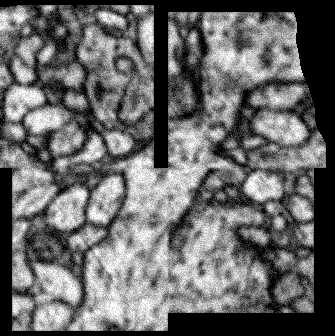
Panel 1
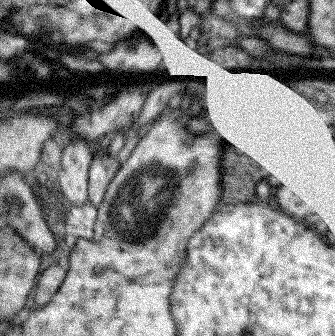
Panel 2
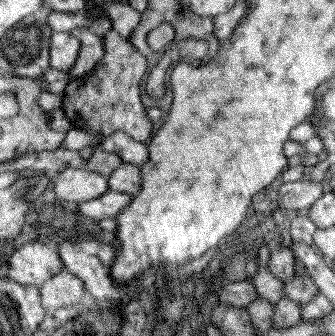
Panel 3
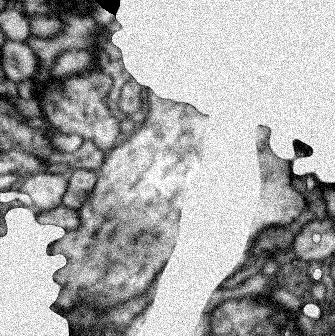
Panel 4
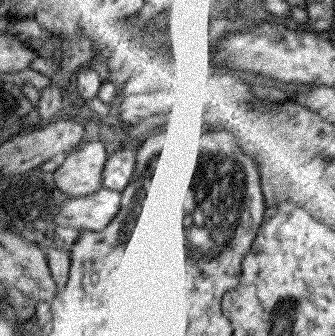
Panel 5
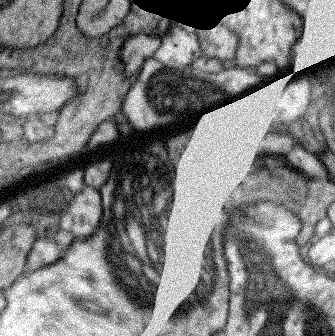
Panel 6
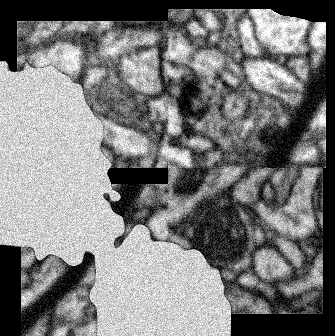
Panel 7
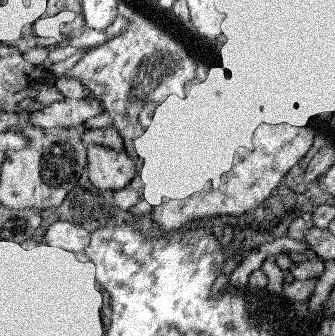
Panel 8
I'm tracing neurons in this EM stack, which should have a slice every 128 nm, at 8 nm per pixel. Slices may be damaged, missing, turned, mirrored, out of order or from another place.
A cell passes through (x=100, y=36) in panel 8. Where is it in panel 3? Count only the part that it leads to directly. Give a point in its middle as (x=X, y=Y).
(x=10, y=9)

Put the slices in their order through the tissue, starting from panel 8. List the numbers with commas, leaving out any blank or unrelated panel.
8, 3, 4, 1, 7, 2, 5, 6

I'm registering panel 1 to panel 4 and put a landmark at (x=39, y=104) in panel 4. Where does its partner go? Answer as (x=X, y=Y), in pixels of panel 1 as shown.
(x=24, y=134)

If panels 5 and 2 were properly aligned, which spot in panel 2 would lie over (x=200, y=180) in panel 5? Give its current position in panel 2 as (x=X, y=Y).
(x=131, y=199)

